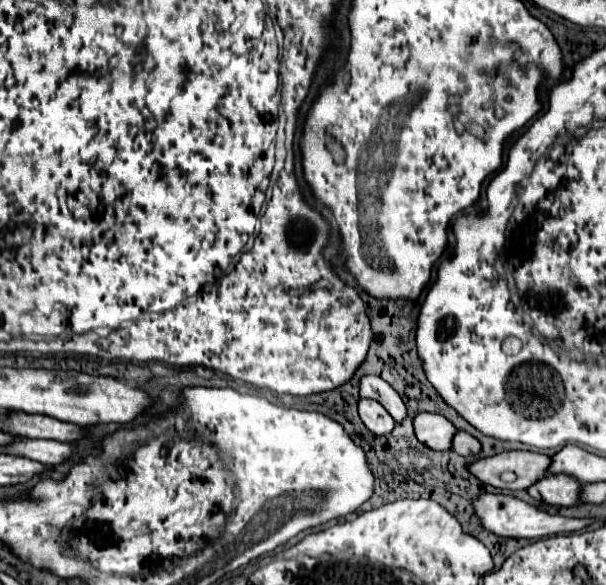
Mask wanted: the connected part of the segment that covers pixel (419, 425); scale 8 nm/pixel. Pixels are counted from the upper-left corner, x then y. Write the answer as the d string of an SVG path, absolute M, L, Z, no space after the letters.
M419 413L413 419L415 435L421 443L433 451L451 451L453 437L457 433L455 425L437 413Z

